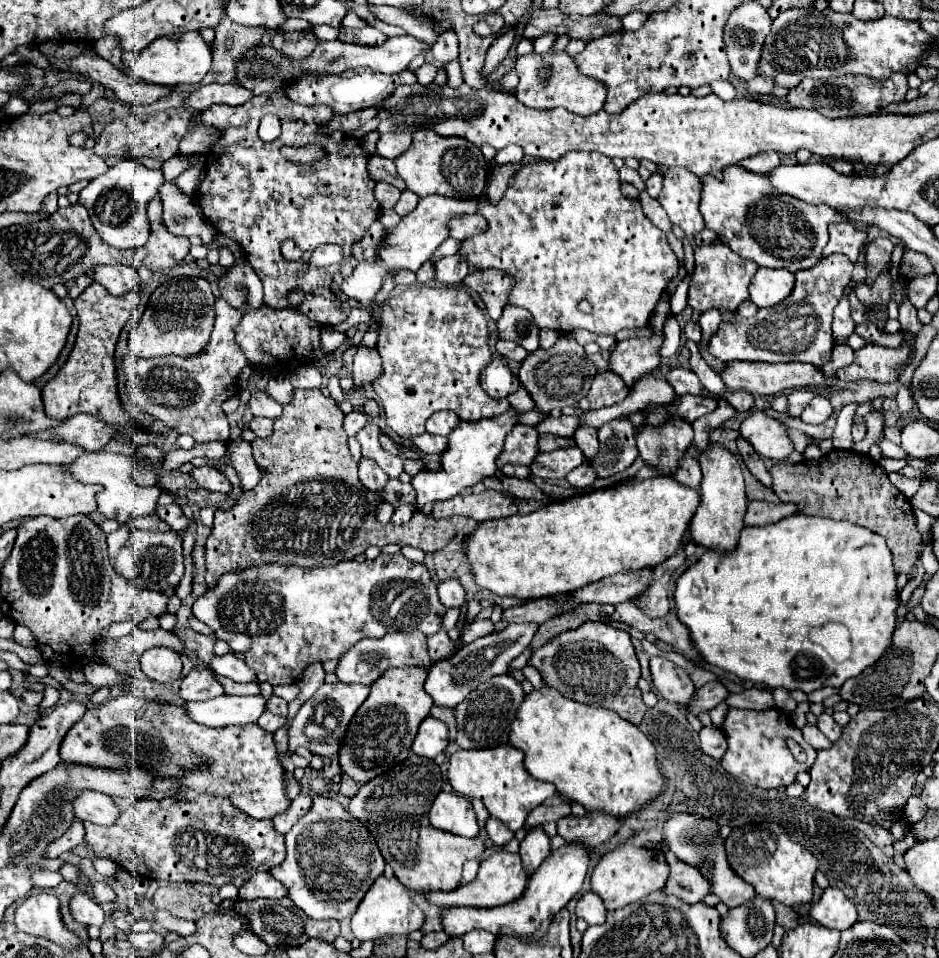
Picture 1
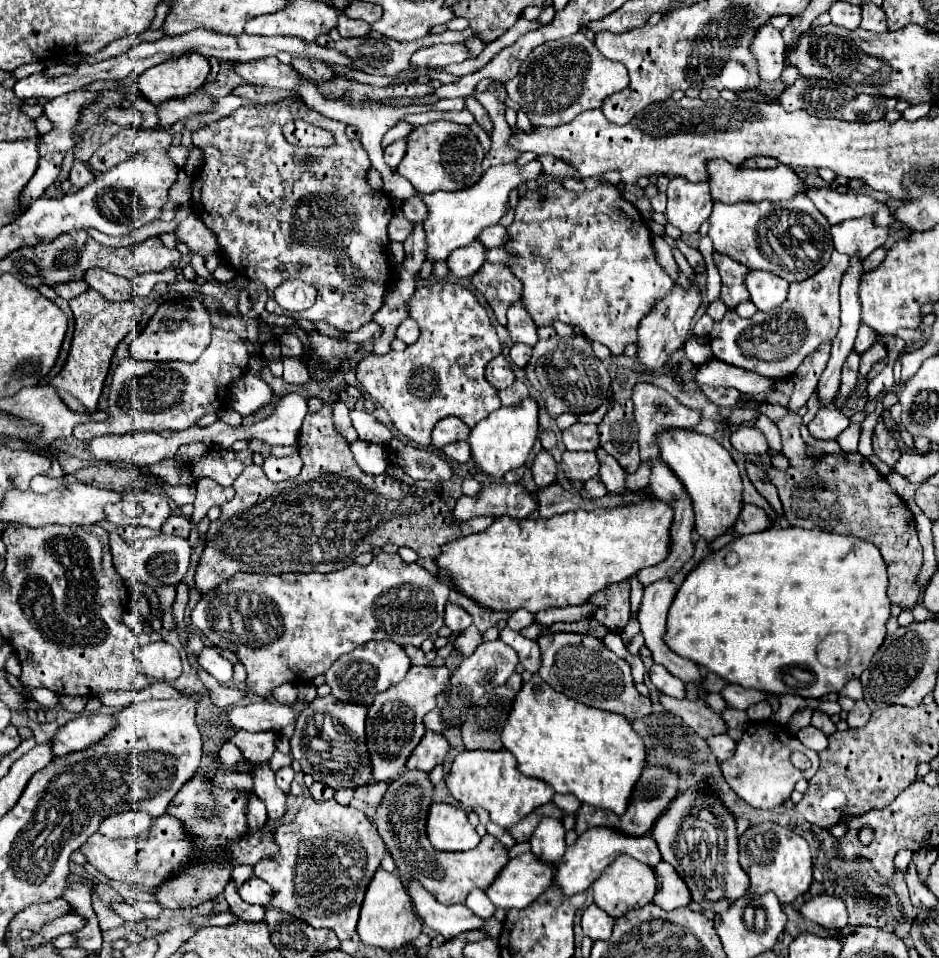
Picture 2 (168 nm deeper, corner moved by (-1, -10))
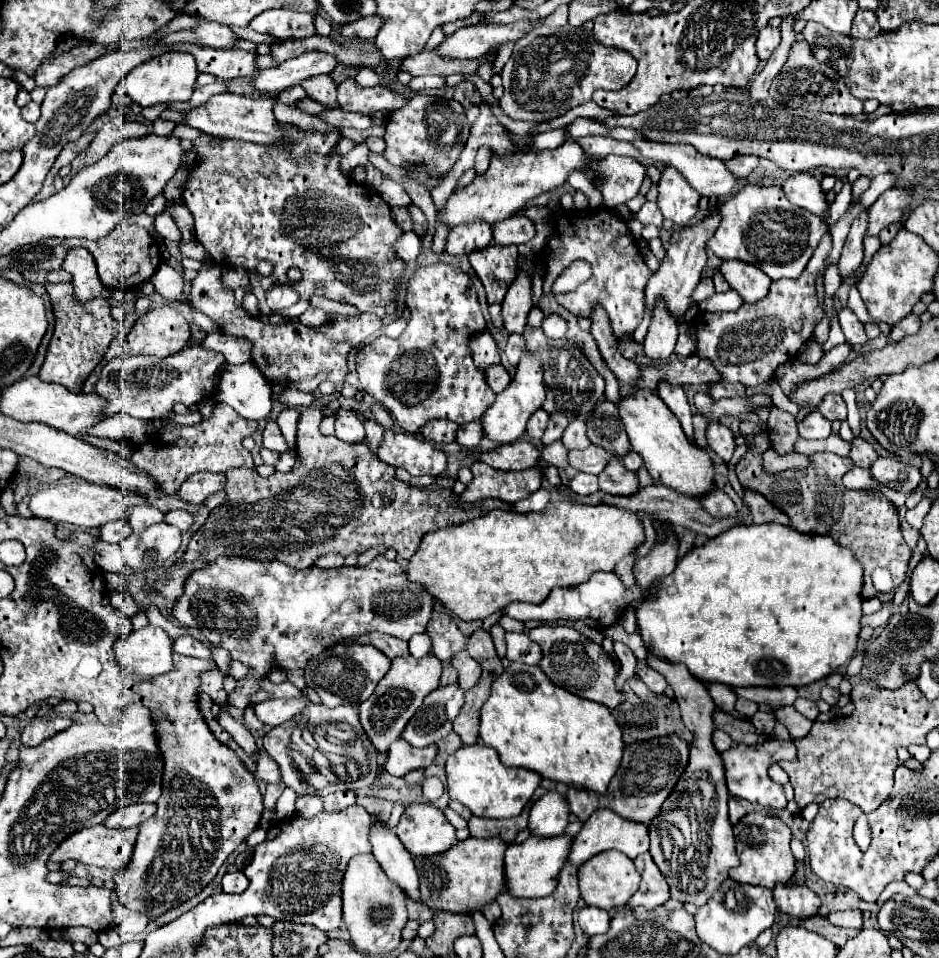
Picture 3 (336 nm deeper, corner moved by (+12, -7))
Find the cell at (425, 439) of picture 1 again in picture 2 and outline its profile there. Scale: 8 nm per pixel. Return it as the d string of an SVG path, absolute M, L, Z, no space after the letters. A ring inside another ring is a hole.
M452 442L448 446L442 446L440 452L446 460L454 460L454 462L468 462L468 458L470 458L468 442Z

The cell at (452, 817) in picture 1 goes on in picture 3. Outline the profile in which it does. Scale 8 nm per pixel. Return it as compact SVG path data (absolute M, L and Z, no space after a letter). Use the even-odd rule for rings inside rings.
M411 803L405 809L397 825L397 837L415 857L441 855L457 843L455 827L445 819L443 811L427 803Z

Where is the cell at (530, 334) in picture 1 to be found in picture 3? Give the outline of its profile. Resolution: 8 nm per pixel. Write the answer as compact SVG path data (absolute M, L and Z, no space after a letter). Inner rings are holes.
M521 269L503 299L503 321L505 321L507 333L523 333L525 331L527 315L533 307L531 299L533 299L531 273Z

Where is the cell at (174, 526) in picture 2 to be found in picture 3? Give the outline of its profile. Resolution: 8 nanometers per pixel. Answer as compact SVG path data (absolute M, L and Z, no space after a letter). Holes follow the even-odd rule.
M177 509L177 511L169 511L167 515L165 515L165 523L171 523L171 525L175 525L175 527L179 527L183 533L193 525L193 521L195 521L195 517L193 517L193 513L189 513L189 511L185 511L185 509Z

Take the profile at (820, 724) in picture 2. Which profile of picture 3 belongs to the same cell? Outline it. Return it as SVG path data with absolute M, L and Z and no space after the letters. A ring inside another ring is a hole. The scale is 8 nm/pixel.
M799 697L799 699L793 703L793 707L795 707L801 715L805 715L807 719L811 719L811 721L815 721L817 715L819 715L819 709L817 709L815 701L809 701L809 699L801 699L801 697Z

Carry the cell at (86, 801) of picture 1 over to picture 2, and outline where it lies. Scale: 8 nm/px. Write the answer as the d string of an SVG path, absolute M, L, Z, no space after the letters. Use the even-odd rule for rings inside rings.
M126 810L104 818L98 826L98 832L108 838L132 838L144 832L150 826L150 822L150 814L144 814L140 810Z

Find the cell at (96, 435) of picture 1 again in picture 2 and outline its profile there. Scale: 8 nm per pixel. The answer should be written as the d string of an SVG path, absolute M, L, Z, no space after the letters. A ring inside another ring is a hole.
M214 328L212 330L212 342L210 342L210 346L204 350L204 354L196 360L196 362L192 362L192 364L188 364L188 362L136 362L136 358L126 358L124 362L120 362L118 366L116 366L116 370L114 370L114 376L112 376L112 386L110 386L110 396L108 396L108 414L110 414L110 418L106 420L106 422L86 422L86 424L80 424L80 426L76 426L74 428L74 436L78 438L78 440L82 440L82 442L90 442L92 438L96 438L96 436L120 436L120 434L128 434L128 432L134 432L134 430L142 430L142 432L160 432L160 430L188 430L188 428L192 428L192 426L196 426L196 422L202 418L202 416L206 416L206 414L216 414L220 408L222 408L222 404L224 404L224 400L226 400L226 388L240 376L240 374L244 374L244 370L248 368L248 348L246 348L246 344L242 342L242 338L238 336L238 334L234 334L234 332L226 332L226 330L220 330L220 328Z

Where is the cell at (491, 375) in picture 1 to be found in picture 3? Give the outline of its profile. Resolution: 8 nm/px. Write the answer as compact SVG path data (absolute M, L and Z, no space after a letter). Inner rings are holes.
M483 329L479 335L473 335L469 347L471 347L473 361L479 369L485 369L491 363L499 363L497 343L495 343L495 339L491 337L491 333L487 329Z

